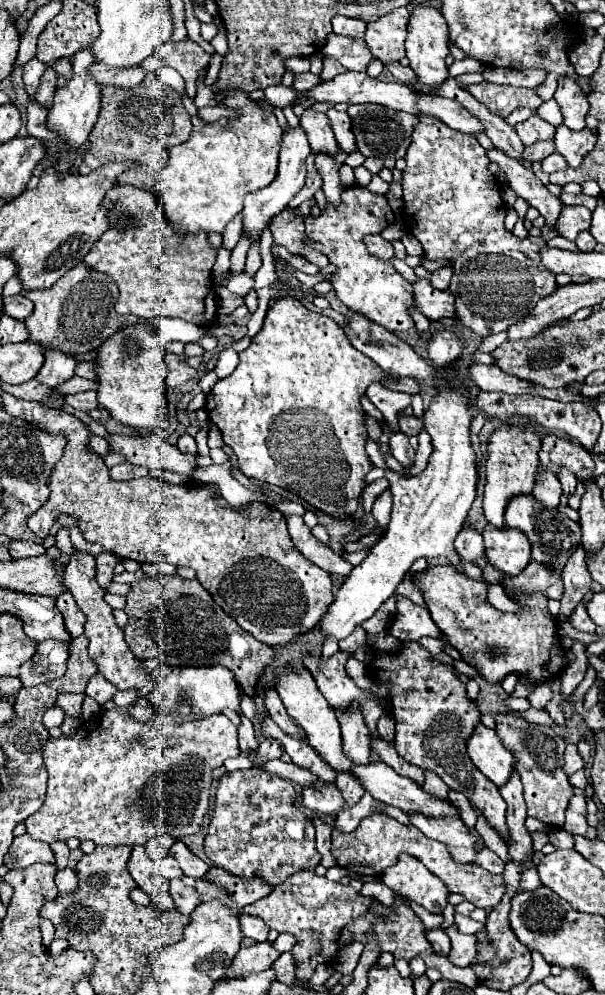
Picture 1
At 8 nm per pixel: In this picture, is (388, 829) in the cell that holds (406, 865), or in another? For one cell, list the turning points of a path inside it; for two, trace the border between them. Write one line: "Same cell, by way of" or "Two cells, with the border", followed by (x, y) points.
Two cells, with the border (380, 879), (381, 874), (389, 866), (394, 866), (397, 863), (397, 856), (407, 853), (421, 860), (433, 874), (436, 874), (445, 883), (450, 893)

